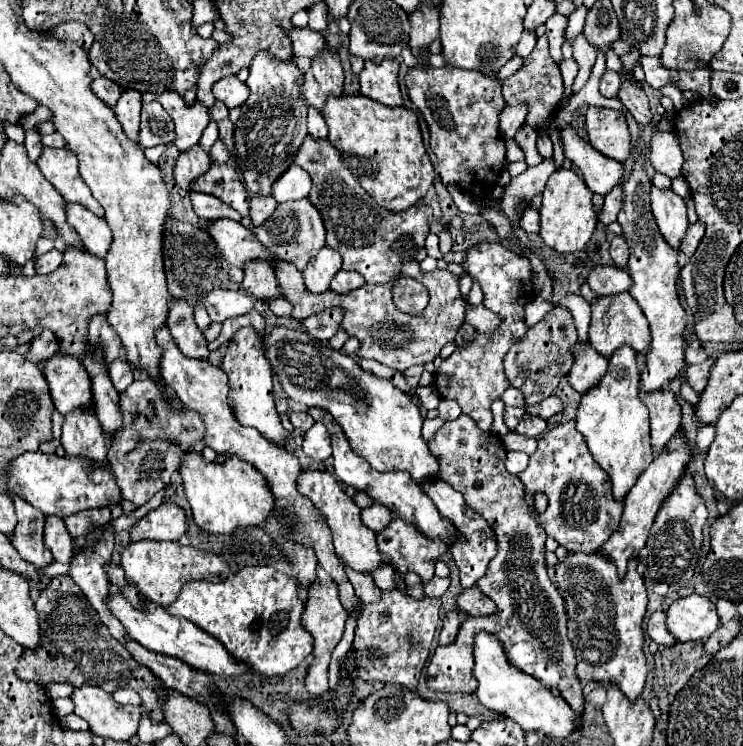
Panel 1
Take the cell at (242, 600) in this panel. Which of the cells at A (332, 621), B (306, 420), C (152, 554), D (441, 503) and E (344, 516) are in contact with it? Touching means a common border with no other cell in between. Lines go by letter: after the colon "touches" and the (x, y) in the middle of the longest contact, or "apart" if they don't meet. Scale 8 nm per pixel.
A: touches (307, 629)
B: apart
C: touches (197, 580)
D: apart
E: apart

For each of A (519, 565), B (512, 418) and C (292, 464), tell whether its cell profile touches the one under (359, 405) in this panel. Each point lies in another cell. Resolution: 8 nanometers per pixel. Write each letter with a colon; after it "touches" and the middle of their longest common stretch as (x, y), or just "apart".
A: touches (435, 459)
B: apart
C: apart

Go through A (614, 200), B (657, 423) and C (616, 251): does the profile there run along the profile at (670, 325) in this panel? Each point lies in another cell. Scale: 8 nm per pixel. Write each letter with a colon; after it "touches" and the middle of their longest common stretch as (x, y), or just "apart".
A: touches (623, 201)
B: touches (653, 391)
C: touches (628, 250)

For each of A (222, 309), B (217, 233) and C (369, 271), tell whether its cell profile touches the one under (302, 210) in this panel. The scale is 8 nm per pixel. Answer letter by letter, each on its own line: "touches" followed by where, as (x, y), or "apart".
A: apart
B: touches (261, 243)
C: touches (321, 219)

